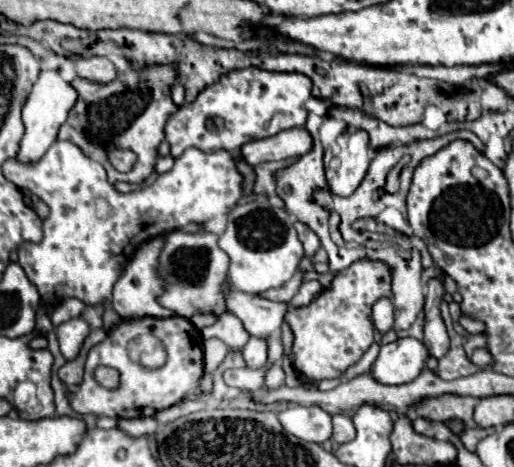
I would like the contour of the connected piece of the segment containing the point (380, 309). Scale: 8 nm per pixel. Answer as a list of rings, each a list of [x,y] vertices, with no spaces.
[[[380,299],[374,305],[374,325],[380,331],[380,335],[392,329],[392,317],[394,317],[394,309],[392,309],[390,299]]]

